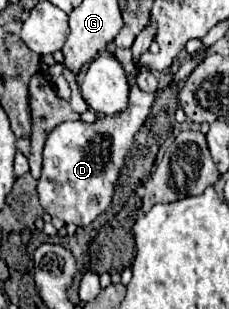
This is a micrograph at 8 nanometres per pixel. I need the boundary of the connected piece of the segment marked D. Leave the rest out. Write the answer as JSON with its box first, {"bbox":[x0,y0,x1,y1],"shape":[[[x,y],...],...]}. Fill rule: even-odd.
{"bbox":[37,86,155,226],"shape":[[[133,86],[129,110],[123,110],[121,114],[115,114],[115,116],[103,116],[95,124],[87,124],[81,120],[63,122],[47,136],[45,150],[43,150],[43,172],[41,172],[41,178],[37,184],[39,202],[45,208],[45,212],[61,218],[67,224],[73,222],[75,226],[89,226],[99,214],[103,214],[107,210],[111,196],[113,196],[113,186],[125,164],[125,156],[133,144],[133,136],[143,126],[153,100],[155,100],[155,94],[141,92],[137,86]]]}

